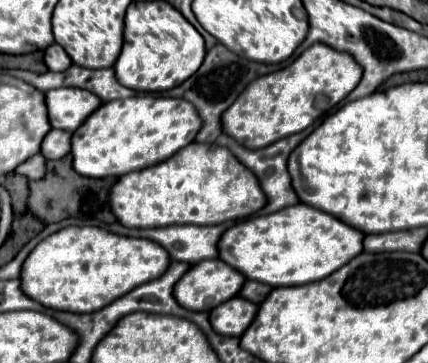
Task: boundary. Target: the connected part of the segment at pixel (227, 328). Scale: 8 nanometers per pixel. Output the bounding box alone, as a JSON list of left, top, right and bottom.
[210,297,258,337]

